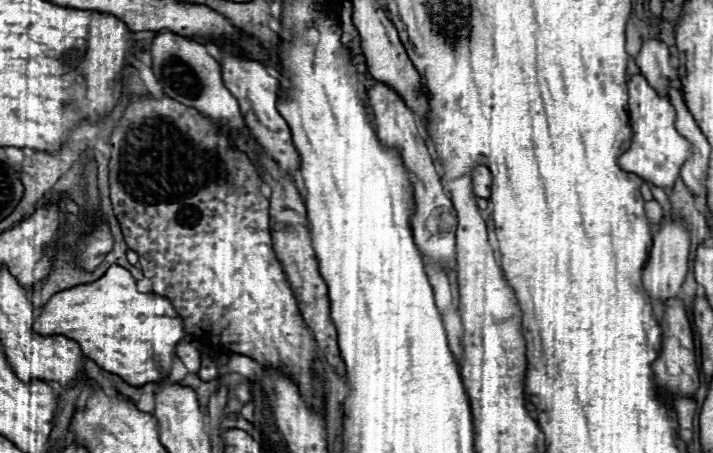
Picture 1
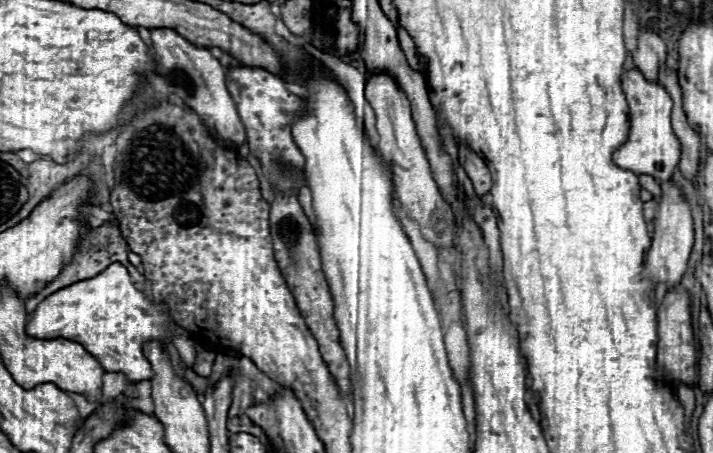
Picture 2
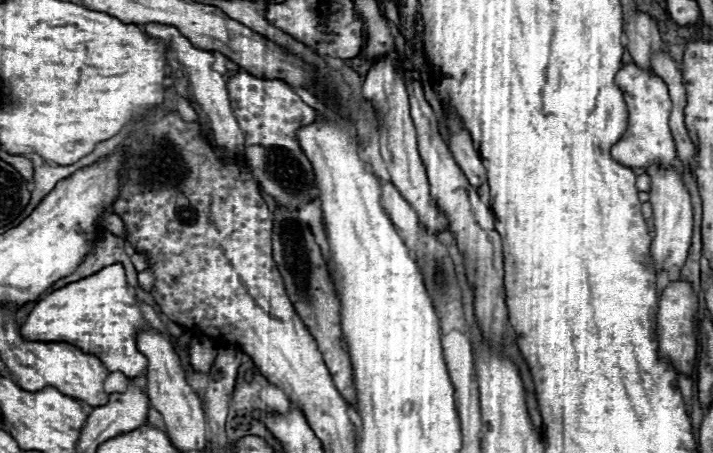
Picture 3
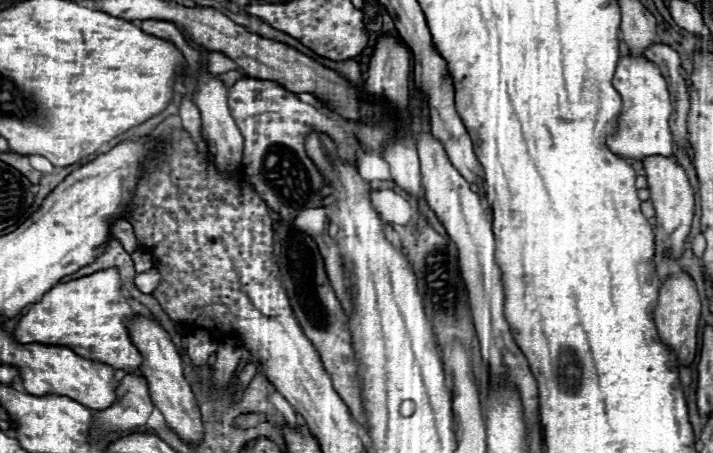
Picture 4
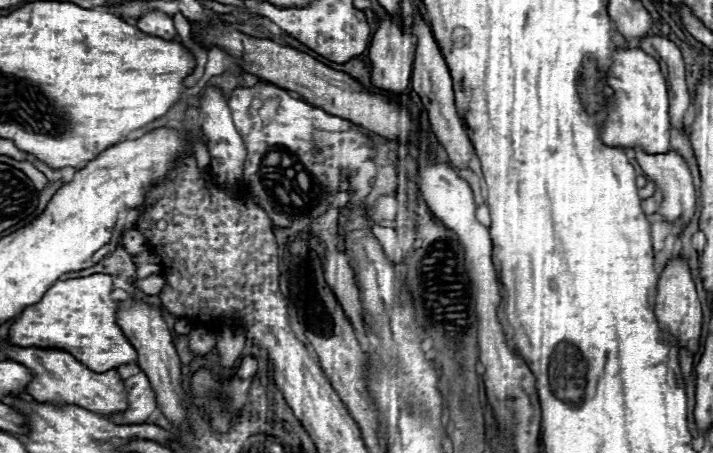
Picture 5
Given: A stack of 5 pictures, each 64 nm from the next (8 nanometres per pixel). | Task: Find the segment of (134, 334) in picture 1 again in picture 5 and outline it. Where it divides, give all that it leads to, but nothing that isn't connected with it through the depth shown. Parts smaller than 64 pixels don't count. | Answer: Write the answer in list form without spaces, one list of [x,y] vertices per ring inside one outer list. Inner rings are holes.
[[[92,274],[86,278],[58,280],[40,302],[24,308],[10,328],[10,344],[60,348],[74,354],[94,372],[118,368],[136,362],[136,350],[130,346],[122,328],[116,322],[120,300],[112,300],[112,276]]]

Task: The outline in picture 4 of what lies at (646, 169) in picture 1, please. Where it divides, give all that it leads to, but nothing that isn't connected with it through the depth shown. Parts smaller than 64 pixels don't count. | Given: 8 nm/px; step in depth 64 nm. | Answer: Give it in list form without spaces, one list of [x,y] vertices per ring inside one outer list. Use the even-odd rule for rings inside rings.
[[[626,56],[618,60],[612,84],[622,96],[622,112],[618,132],[608,138],[608,148],[628,160],[628,162],[642,162],[648,156],[672,156],[672,134],[668,128],[668,118],[672,112],[670,96],[666,88],[666,80],[660,76],[656,64],[648,62],[646,58]]]

